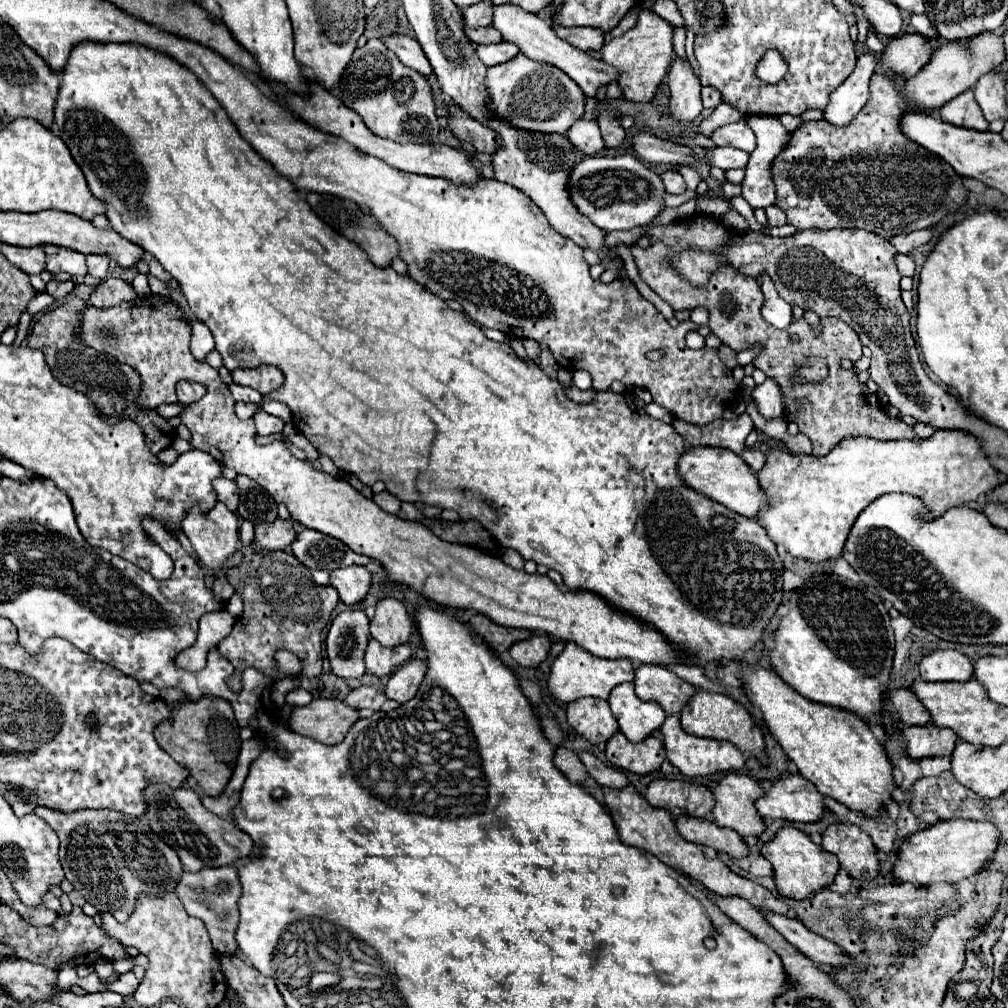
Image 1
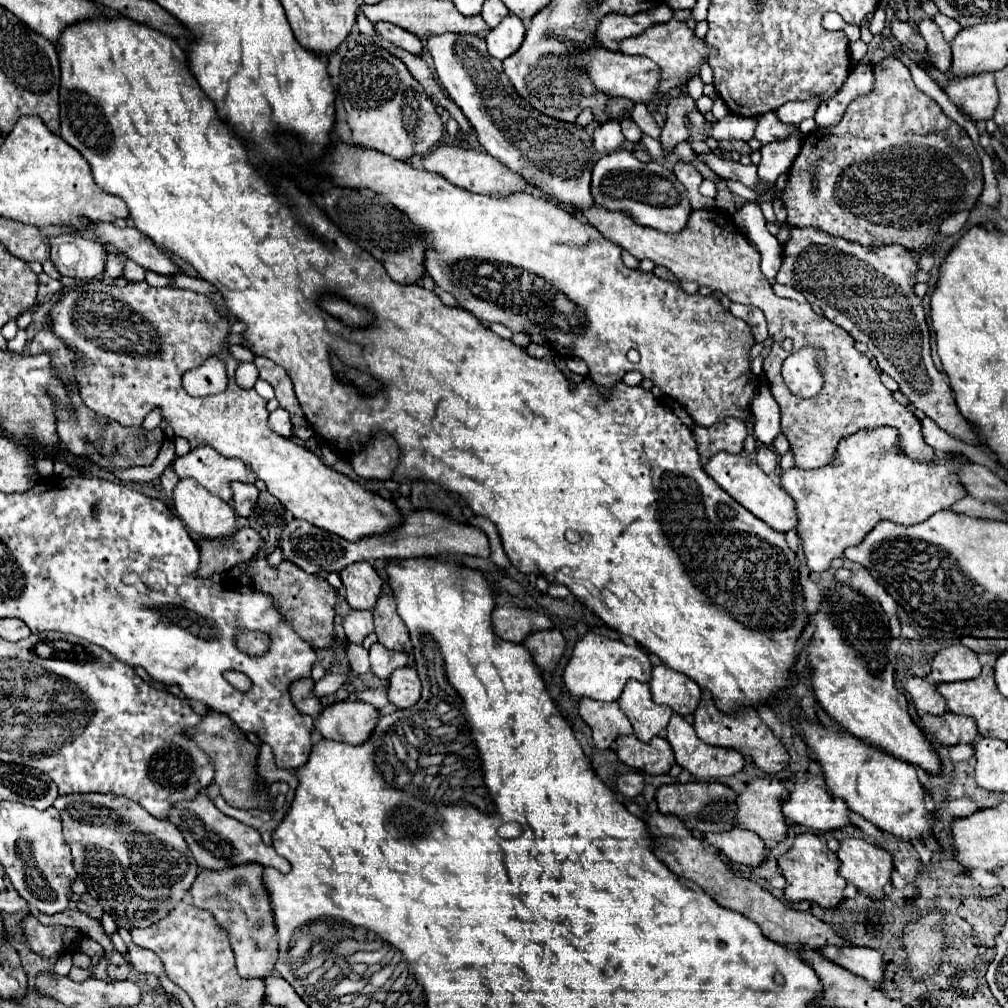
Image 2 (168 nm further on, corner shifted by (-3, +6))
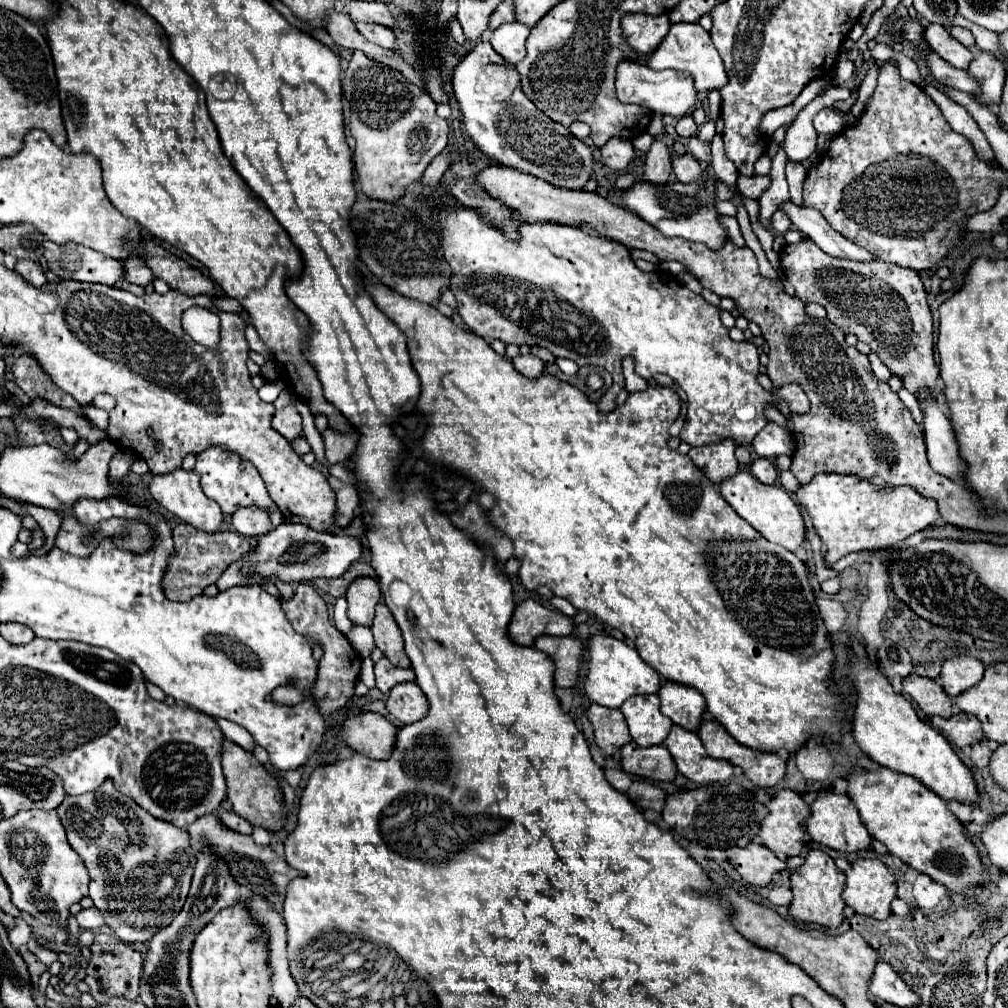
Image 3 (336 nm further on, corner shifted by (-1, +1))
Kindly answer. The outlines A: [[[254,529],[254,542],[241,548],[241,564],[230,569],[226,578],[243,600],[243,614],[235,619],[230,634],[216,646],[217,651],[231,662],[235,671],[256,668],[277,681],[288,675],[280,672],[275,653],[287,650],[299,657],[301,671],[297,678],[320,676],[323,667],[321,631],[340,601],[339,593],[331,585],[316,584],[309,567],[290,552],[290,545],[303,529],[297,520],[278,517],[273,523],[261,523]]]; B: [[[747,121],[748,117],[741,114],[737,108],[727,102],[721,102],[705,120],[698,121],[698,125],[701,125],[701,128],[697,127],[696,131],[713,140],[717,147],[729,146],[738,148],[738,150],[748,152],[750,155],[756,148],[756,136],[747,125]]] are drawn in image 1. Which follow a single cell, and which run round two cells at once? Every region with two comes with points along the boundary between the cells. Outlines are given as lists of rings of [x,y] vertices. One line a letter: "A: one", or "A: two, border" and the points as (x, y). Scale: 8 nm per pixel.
A: two, border (254, 542), (253, 545), (258, 550), (288, 550)
B: two, border (745, 123), (742, 120), (738, 120), (721, 124), (707, 136)

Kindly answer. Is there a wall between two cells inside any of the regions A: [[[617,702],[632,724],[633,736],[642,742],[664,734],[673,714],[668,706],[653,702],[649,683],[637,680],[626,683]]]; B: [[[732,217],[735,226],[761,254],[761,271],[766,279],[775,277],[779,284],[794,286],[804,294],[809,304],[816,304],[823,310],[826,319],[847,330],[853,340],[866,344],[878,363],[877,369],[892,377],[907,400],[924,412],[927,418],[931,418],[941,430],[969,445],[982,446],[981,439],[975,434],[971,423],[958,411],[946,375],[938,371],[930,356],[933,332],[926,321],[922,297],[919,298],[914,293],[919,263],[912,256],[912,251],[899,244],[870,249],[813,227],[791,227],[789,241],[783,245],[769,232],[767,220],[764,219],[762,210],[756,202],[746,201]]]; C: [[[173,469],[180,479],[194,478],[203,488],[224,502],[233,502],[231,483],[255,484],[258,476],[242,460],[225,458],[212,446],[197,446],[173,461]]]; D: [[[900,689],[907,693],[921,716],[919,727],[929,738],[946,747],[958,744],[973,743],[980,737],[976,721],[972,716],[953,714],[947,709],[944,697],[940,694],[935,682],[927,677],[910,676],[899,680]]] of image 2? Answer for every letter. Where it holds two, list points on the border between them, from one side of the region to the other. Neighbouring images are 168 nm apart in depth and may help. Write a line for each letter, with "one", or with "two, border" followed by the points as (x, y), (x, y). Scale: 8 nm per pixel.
A: one
B: two, border (783, 245), (781, 263), (776, 276)
C: one
D: two, border (948, 710), (941, 714), (920, 715)

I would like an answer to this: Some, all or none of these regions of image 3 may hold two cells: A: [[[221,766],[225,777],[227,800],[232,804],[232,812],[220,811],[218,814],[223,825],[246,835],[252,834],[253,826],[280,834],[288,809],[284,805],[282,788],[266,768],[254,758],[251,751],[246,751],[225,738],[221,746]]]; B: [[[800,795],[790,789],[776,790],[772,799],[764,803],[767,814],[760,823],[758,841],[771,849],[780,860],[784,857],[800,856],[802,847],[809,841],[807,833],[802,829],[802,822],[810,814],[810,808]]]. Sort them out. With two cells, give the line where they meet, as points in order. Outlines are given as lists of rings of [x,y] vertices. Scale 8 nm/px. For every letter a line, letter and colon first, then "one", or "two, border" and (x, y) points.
A: two, border (232, 812), (239, 814), (253, 825)
B: one

